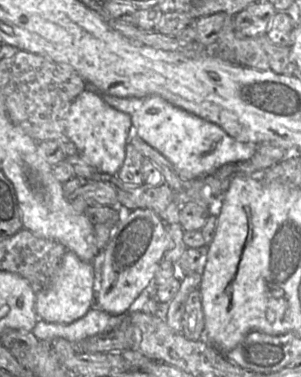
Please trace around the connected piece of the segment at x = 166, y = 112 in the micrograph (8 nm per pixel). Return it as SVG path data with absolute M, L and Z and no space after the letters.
M88 82L86 89L98 94L114 109L128 114L132 120L133 135L161 153L184 179L196 179L214 173L225 164L247 161L259 146L237 141L217 124L187 112L158 95L117 97L102 92Z

